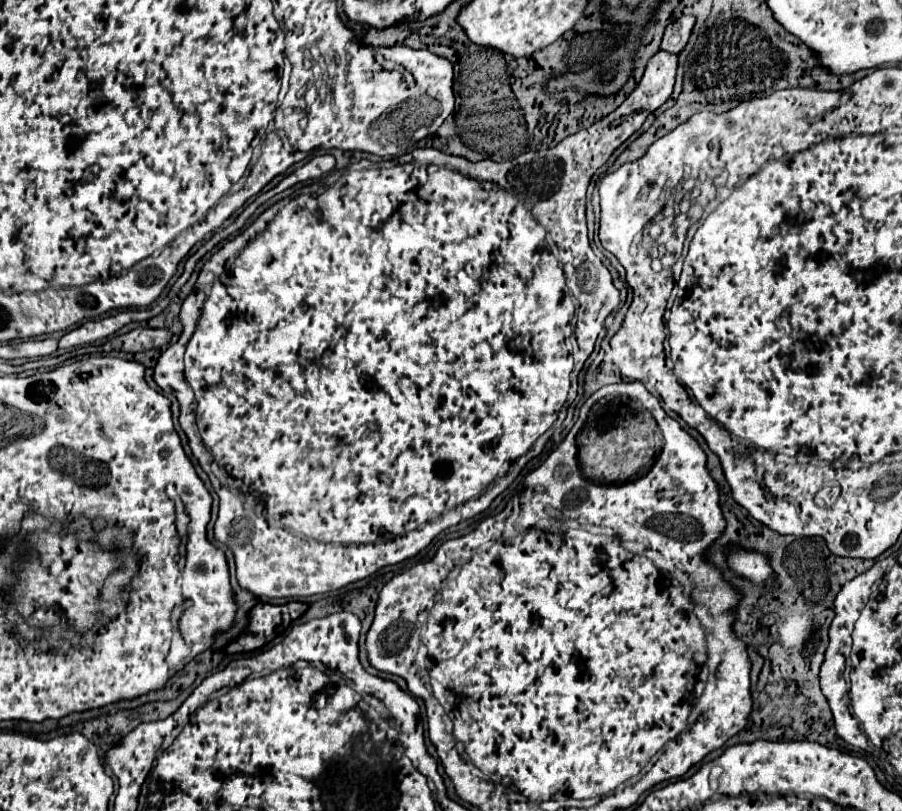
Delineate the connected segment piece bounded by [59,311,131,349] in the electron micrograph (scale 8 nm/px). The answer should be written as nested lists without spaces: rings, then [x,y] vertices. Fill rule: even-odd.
[[[119,311],[119,313],[103,317],[103,319],[85,321],[81,327],[75,327],[67,335],[63,335],[61,341],[59,341],[59,347],[69,349],[69,347],[87,345],[87,343],[105,339],[105,337],[113,335],[115,331],[119,331],[121,327],[125,327],[127,323],[131,323],[131,313],[129,311]]]

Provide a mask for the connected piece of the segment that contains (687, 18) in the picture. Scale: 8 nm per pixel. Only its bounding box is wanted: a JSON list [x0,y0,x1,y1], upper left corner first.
[661,15,697,53]

